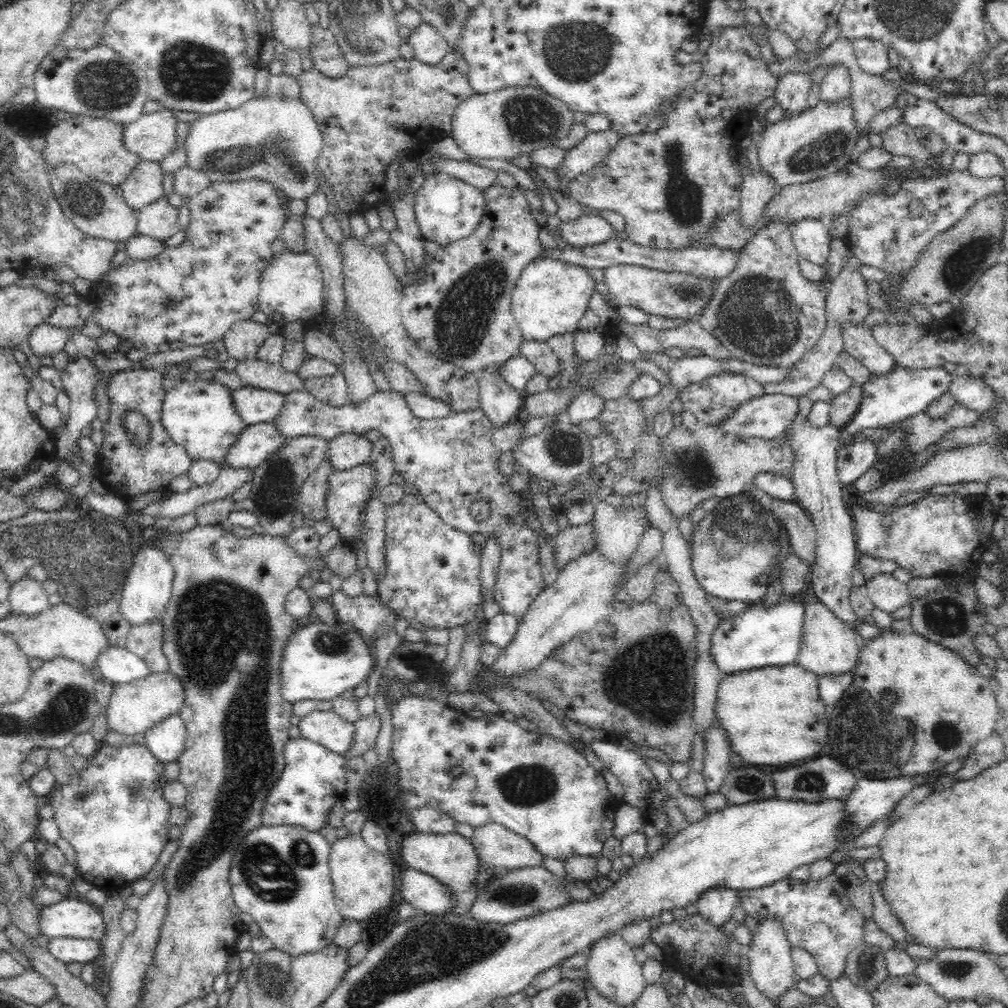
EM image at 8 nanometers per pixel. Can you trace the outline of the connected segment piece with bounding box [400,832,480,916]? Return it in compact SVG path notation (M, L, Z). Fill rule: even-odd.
M414 832L400 843L406 866L433 876L448 889L448 893L452 893L454 902L449 913L456 916L468 915L479 893L477 878L480 870L478 856L470 840L462 838L456 832L452 834Z

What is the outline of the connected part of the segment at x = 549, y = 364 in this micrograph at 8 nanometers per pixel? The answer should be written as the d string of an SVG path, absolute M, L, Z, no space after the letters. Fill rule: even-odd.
M524 340L519 347L519 356L526 358L534 366L536 373L548 379L560 373L558 358L545 341Z

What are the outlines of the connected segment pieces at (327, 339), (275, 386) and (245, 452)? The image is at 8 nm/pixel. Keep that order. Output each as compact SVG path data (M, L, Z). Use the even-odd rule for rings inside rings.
M320 329L306 330L304 335L305 351L308 355L326 360L343 372L346 364L344 350L340 349L331 336L326 336Z
M258 360L239 362L235 370L242 387L254 387L282 394L306 390L304 382L296 372L286 372L280 363L270 364Z
M272 421L246 426L221 464L223 468L255 469L287 442Z

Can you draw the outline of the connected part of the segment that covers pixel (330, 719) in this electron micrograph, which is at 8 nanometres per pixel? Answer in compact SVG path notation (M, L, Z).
M316 709L302 716L298 728L302 738L317 742L336 754L346 754L354 740L352 726L332 710Z

